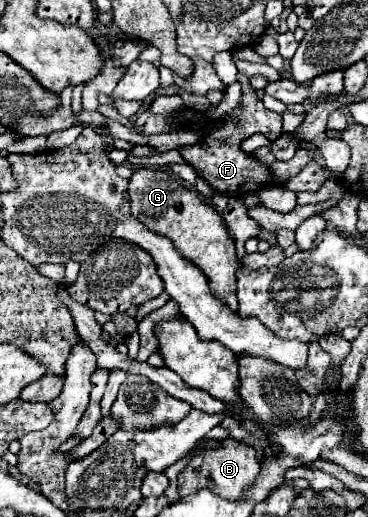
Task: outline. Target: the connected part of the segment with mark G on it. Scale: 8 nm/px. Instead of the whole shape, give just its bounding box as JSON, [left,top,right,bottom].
[128,167,240,296]

